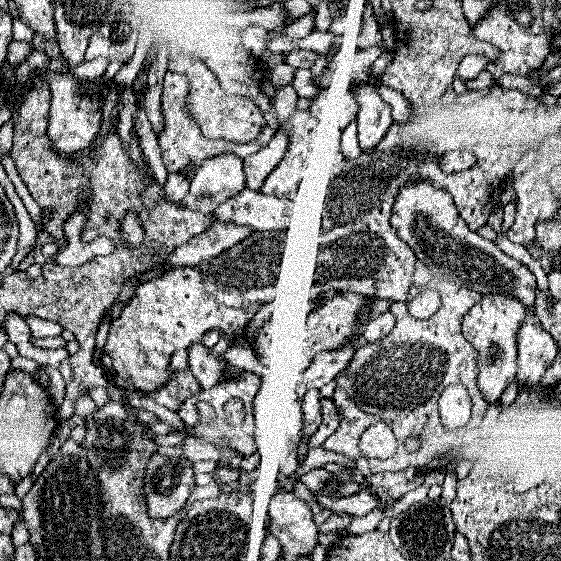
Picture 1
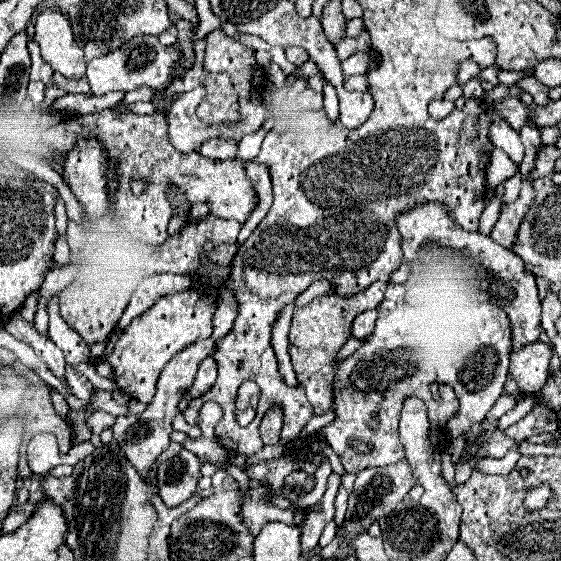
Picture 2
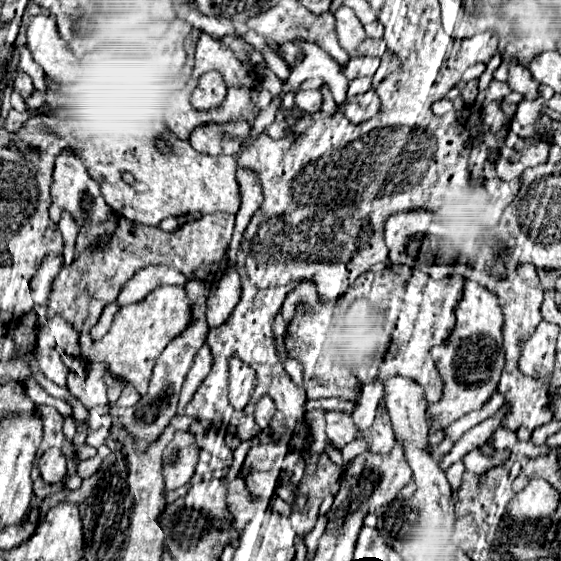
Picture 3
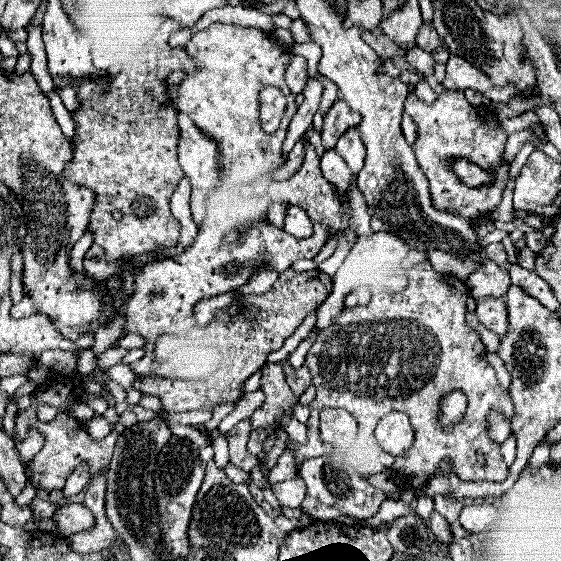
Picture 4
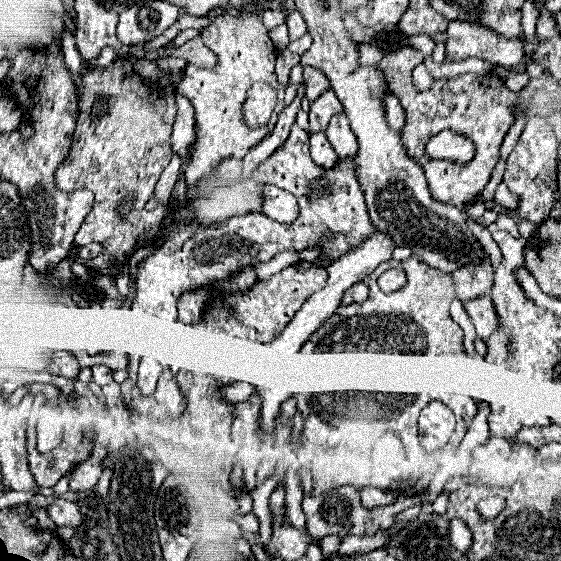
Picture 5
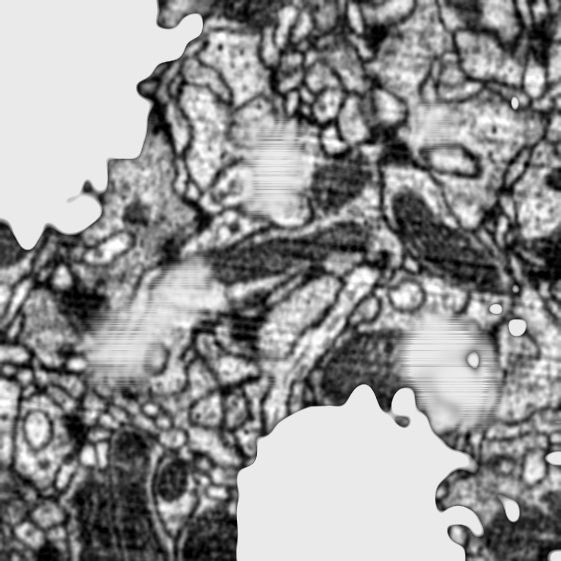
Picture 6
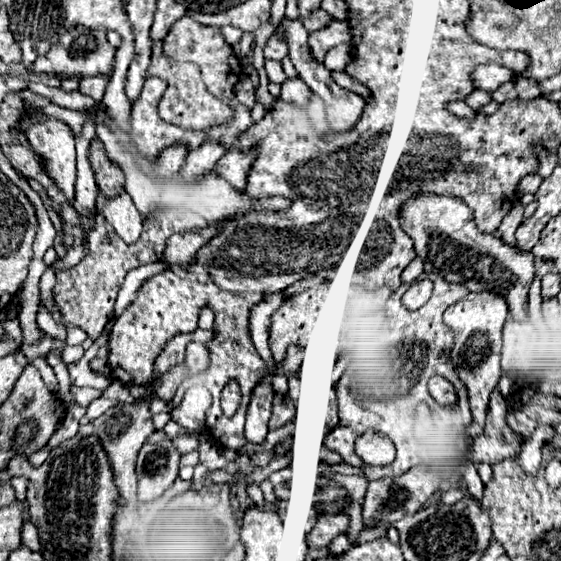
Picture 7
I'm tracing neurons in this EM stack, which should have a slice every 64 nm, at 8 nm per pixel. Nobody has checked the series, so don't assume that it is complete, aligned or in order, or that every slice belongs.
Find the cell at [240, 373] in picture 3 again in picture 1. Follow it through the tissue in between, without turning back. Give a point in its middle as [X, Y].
[234, 411]

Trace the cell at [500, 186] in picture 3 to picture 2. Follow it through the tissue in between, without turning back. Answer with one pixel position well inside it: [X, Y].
[505, 233]

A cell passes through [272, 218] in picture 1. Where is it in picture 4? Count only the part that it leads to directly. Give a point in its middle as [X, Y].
[298, 224]

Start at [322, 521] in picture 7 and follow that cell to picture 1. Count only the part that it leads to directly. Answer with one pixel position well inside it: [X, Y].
[337, 524]

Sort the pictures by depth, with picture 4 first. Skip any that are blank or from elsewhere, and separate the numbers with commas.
4, 5, 6, 1, 7, 2, 3

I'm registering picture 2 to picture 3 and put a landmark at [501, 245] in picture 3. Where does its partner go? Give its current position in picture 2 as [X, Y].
[508, 262]

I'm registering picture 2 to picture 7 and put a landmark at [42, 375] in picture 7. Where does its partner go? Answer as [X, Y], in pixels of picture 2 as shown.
[46, 393]

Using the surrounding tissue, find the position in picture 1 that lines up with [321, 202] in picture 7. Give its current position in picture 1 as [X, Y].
[338, 216]

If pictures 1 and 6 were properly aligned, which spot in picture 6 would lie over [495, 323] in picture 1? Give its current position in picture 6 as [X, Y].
[481, 326]

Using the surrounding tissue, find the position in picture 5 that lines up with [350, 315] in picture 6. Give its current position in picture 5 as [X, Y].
[342, 302]

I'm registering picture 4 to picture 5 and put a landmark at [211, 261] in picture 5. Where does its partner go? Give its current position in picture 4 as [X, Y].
[237, 278]

